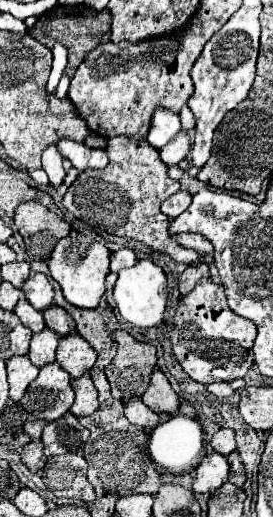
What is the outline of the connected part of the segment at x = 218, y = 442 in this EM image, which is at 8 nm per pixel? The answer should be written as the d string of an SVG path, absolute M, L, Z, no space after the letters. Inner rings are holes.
M221 428L219 432L213 434L211 438L211 446L215 452L223 454L223 456L229 456L233 450L235 450L235 430L231 428Z

